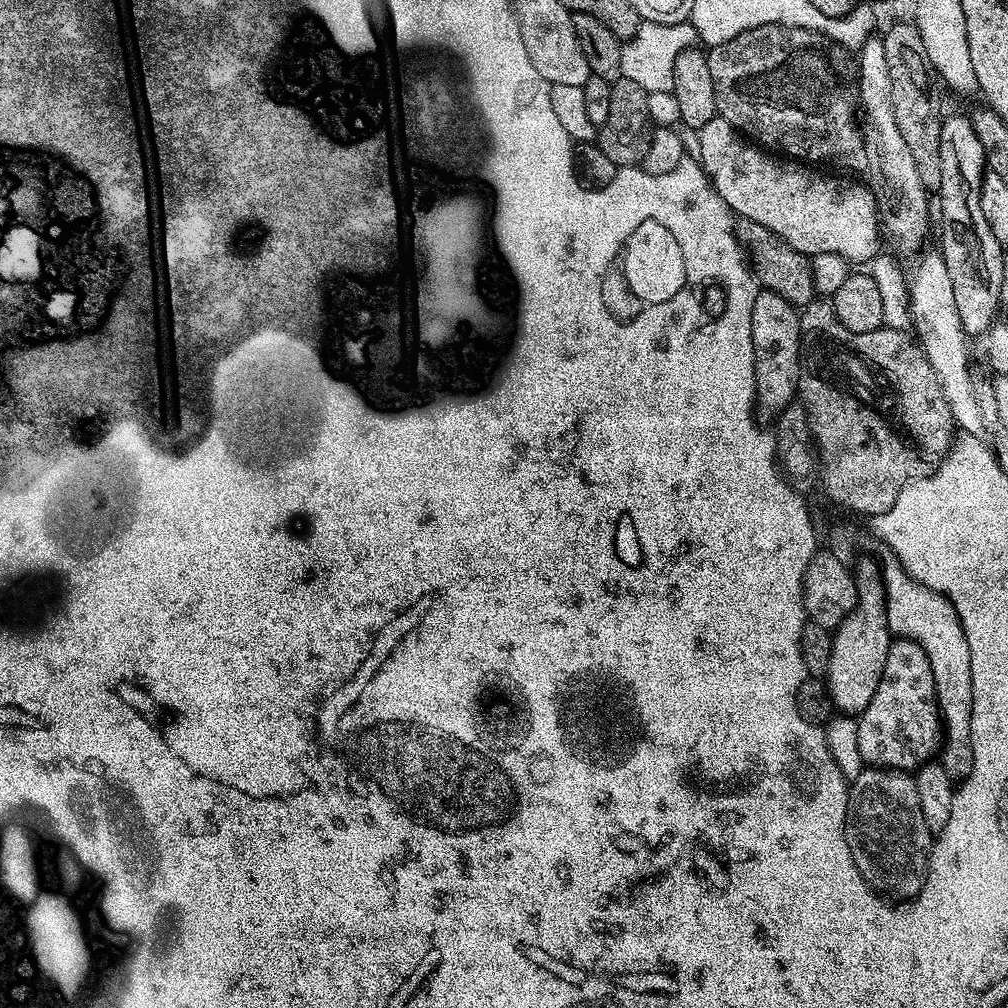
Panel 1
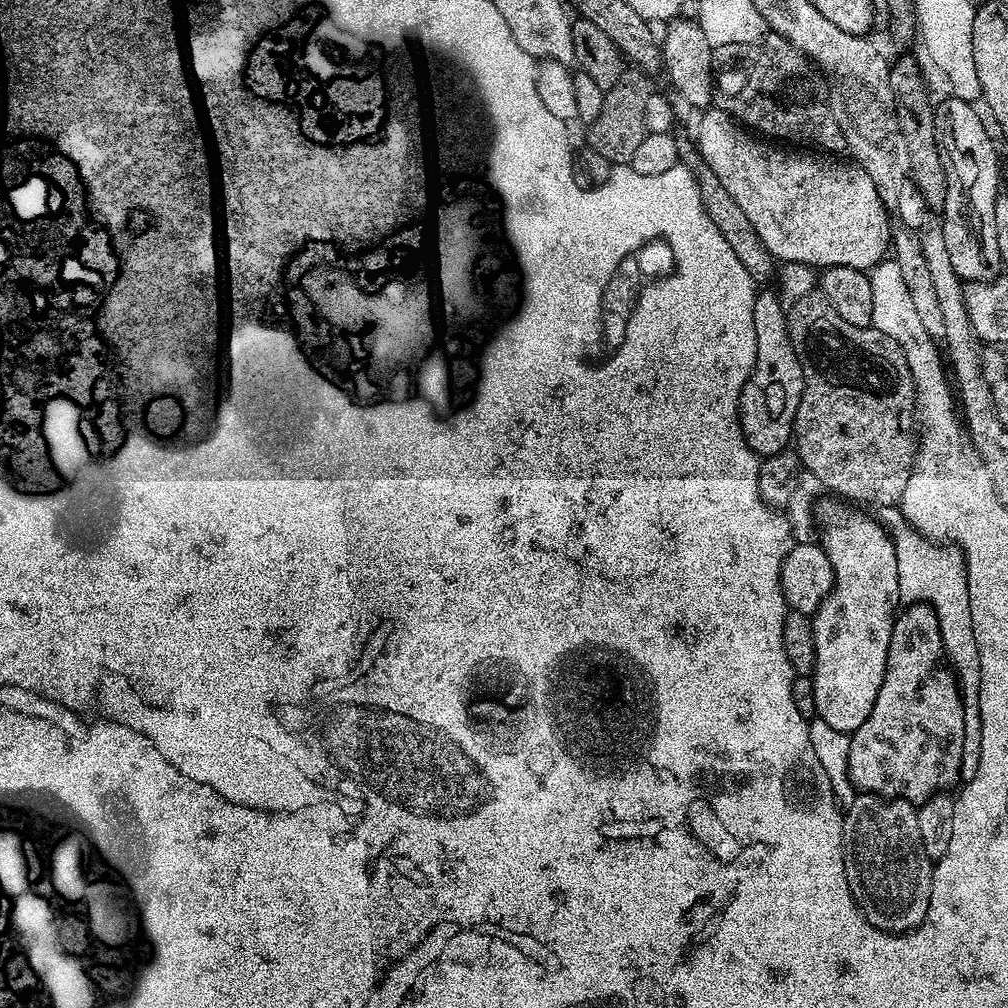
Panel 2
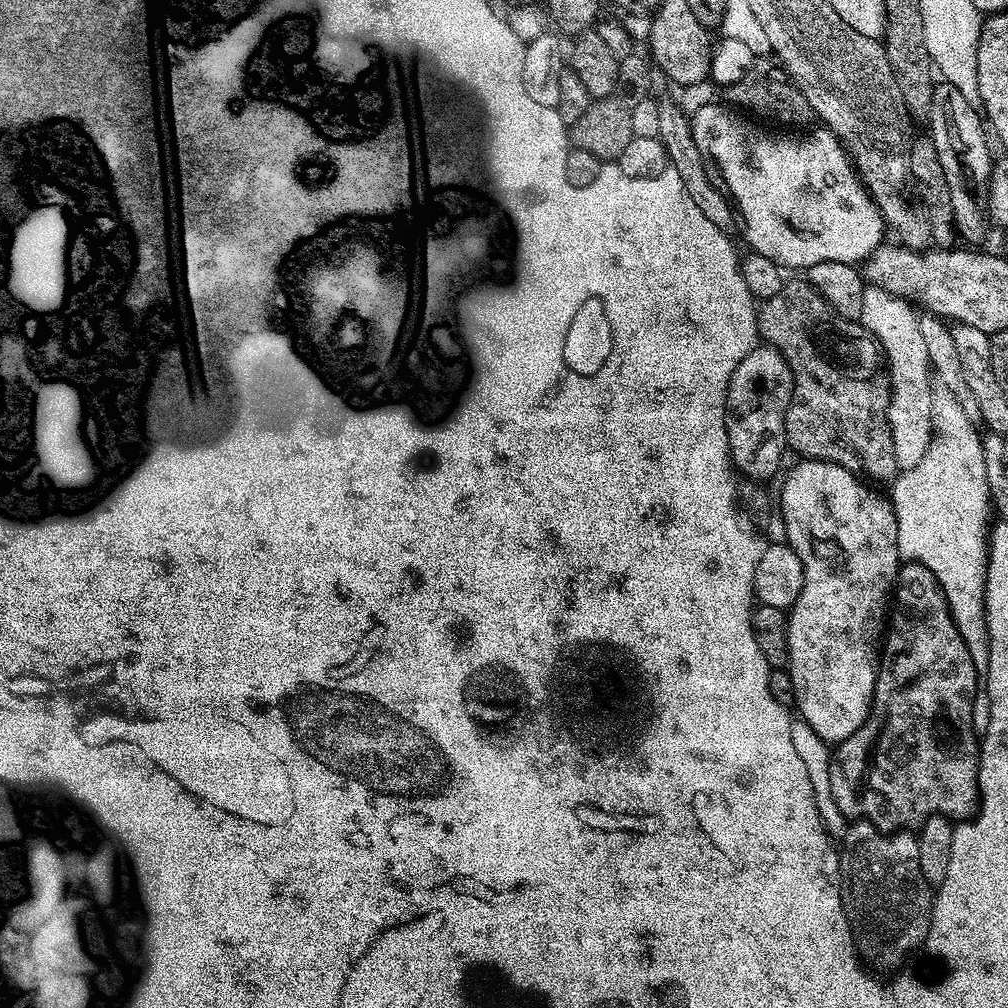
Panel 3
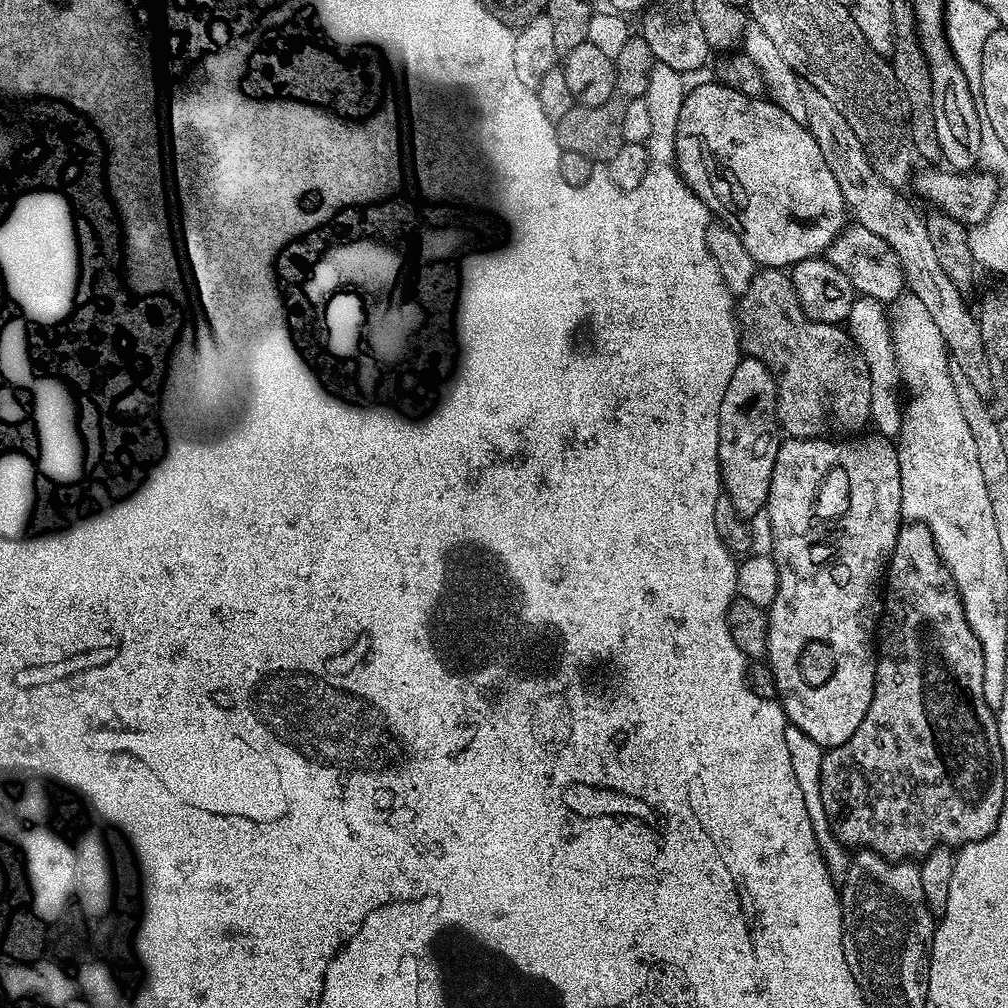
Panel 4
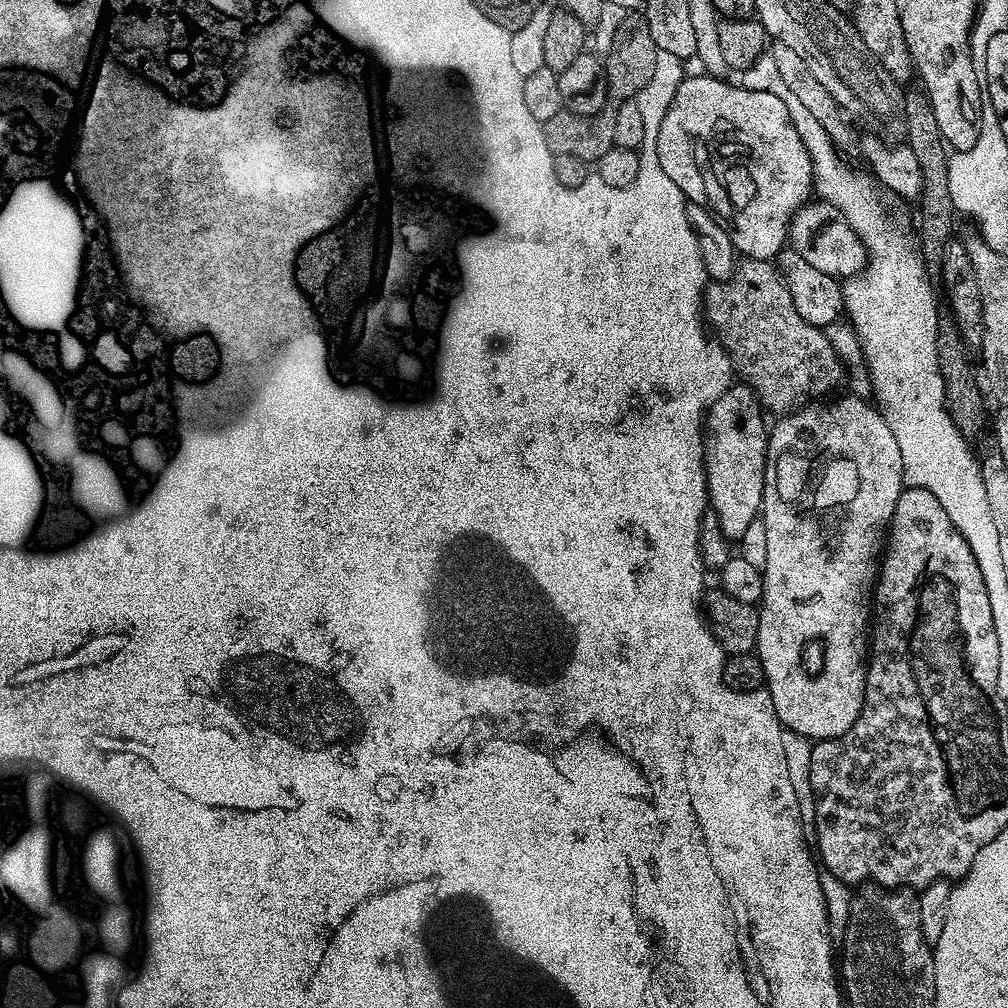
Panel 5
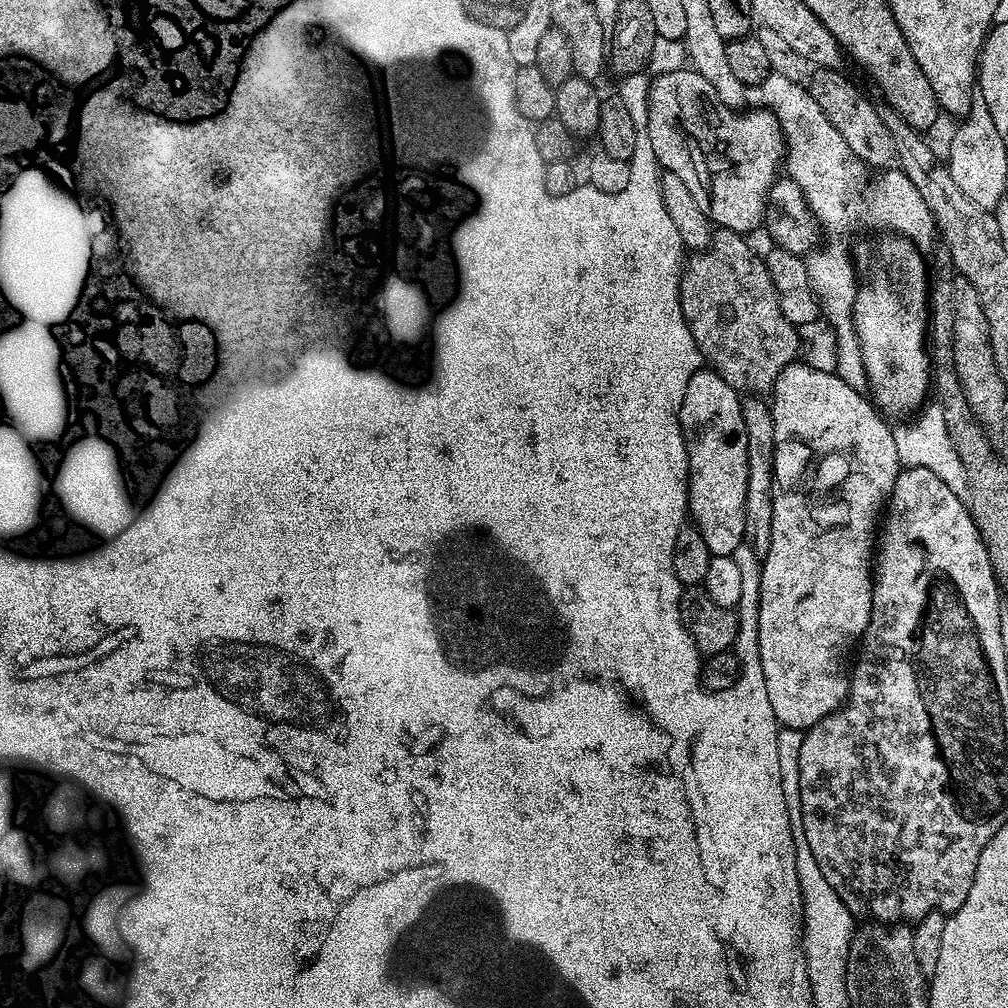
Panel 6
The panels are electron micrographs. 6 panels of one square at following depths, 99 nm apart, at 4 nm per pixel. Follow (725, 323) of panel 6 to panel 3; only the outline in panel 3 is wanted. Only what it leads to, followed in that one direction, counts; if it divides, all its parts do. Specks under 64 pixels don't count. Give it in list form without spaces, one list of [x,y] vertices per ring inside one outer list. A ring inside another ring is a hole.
[[[804,278],[797,284],[789,283],[777,296],[759,305],[756,327],[759,339],[767,347],[777,348],[792,371],[792,405],[784,415],[784,439],[791,451],[793,448],[801,452],[801,457],[810,460],[837,464],[869,481],[891,481],[896,475],[896,462],[887,422],[888,373],[881,347],[872,333],[859,322],[845,327],[832,307]]]

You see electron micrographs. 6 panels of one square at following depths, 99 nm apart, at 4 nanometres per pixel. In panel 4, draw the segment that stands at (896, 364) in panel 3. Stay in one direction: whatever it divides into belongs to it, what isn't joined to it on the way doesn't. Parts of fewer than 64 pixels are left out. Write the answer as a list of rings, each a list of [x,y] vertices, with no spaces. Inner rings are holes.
[[[859,295],[850,308],[846,331],[859,346],[866,359],[867,372],[870,374],[871,425],[873,429],[877,429],[881,437],[884,437],[887,432],[894,433],[898,426],[898,406],[896,406],[896,390],[894,390],[896,376],[894,376],[894,366],[892,366],[892,356],[890,356],[890,346],[888,346],[888,335],[892,332],[891,321],[883,303],[869,296]]]

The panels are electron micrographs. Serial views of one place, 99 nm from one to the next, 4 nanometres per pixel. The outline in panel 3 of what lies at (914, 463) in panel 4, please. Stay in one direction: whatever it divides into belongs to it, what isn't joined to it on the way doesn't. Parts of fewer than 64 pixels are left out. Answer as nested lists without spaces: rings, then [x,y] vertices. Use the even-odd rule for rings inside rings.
[[[970,425],[966,434],[960,434],[958,430],[948,438],[940,438],[933,445],[930,458],[925,458],[924,465],[917,468],[912,476],[894,480],[891,487],[890,499],[898,522],[898,550],[904,548],[904,552],[908,552],[905,561],[912,562],[914,557],[920,556],[916,563],[925,564],[931,571],[933,568],[944,568],[944,564],[988,564],[990,497],[984,445],[977,425]]]

